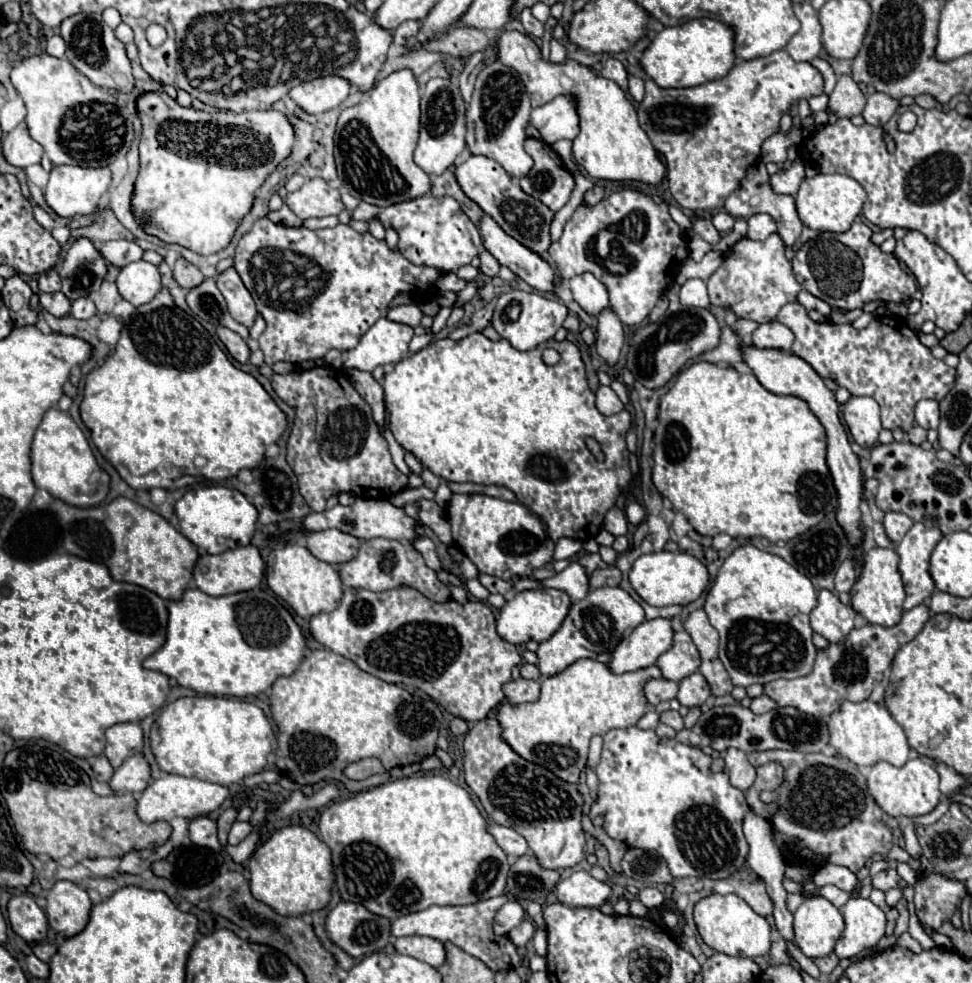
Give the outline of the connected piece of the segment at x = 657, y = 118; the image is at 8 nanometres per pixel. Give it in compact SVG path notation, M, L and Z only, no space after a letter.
M781 49L781 51L775 51L767 57L759 57L759 59L751 59L751 61L739 61L727 77L723 79L717 79L717 81L709 81L709 83L703 83L703 85L697 85L697 87L689 87L689 89L663 89L659 87L653 79L647 79L645 81L645 97L643 101L639 103L639 109L637 109L637 115L639 115L639 125L641 129L647 133L647 137L651 139L653 147L657 149L659 155L665 157L665 163L667 163L666 179L669 184L669 189L673 199L683 207L683 209L689 209L689 211L711 211L711 209L721 209L725 199L737 189L739 181L745 177L745 171L757 163L757 157L759 157L759 147L761 143L773 135L777 129L779 129L779 119L783 113L789 111L789 107L799 101L799 99L811 99L813 95L821 95L823 93L823 77L821 73L811 65L811 63L797 63L791 59L791 55Z

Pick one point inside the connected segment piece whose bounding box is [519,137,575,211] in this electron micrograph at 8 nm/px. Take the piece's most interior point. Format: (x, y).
(549, 181)

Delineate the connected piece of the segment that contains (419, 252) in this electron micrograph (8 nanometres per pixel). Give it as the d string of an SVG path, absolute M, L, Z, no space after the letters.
M417 197L415 201L405 201L381 209L379 219L385 227L395 227L399 233L399 253L409 259L413 265L437 267L443 273L457 273L461 265L471 263L483 249L479 229L463 213L459 203L453 197Z

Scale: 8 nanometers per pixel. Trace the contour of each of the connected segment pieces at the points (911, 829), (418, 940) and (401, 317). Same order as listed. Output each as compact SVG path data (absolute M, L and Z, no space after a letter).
M911 819L909 821L909 827L903 829L903 835L905 835L905 851L911 857L921 855L921 847L919 847L919 841L917 841L917 835L915 835L915 825L917 825L917 819Z
M399 937L395 939L395 949L401 955L415 957L419 961L429 963L431 967L441 967L445 961L445 947L441 941L433 937Z
M415 303L393 307L393 309L389 309L389 313L387 313L387 319L395 321L395 323L405 323L405 325L409 325L409 327L417 327L419 321L421 321L421 317L423 317L423 313L421 313L421 309L419 309Z

